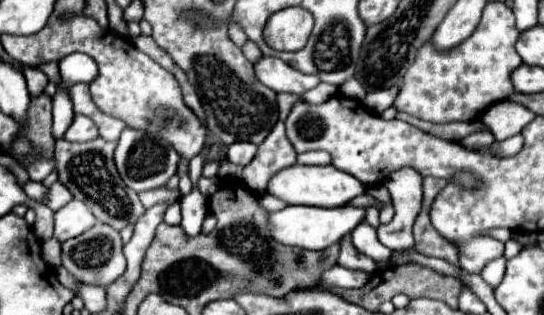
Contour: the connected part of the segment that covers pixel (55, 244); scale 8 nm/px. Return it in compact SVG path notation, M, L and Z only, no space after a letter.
M50 238L50 240L44 240L42 242L42 256L46 258L46 262L52 266L52 268L58 268L60 266L60 242L58 238Z

